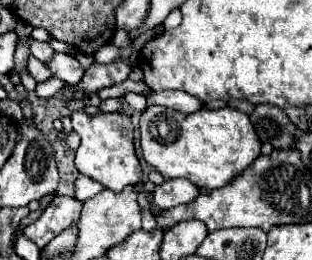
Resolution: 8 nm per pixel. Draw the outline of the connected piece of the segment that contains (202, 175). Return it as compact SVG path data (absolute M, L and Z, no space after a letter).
M152 105L140 117L140 143L146 163L158 173L166 179L188 179L200 189L228 185L254 163L262 147L248 115L230 107L216 111L200 109L198 113L184 115L180 111Z

